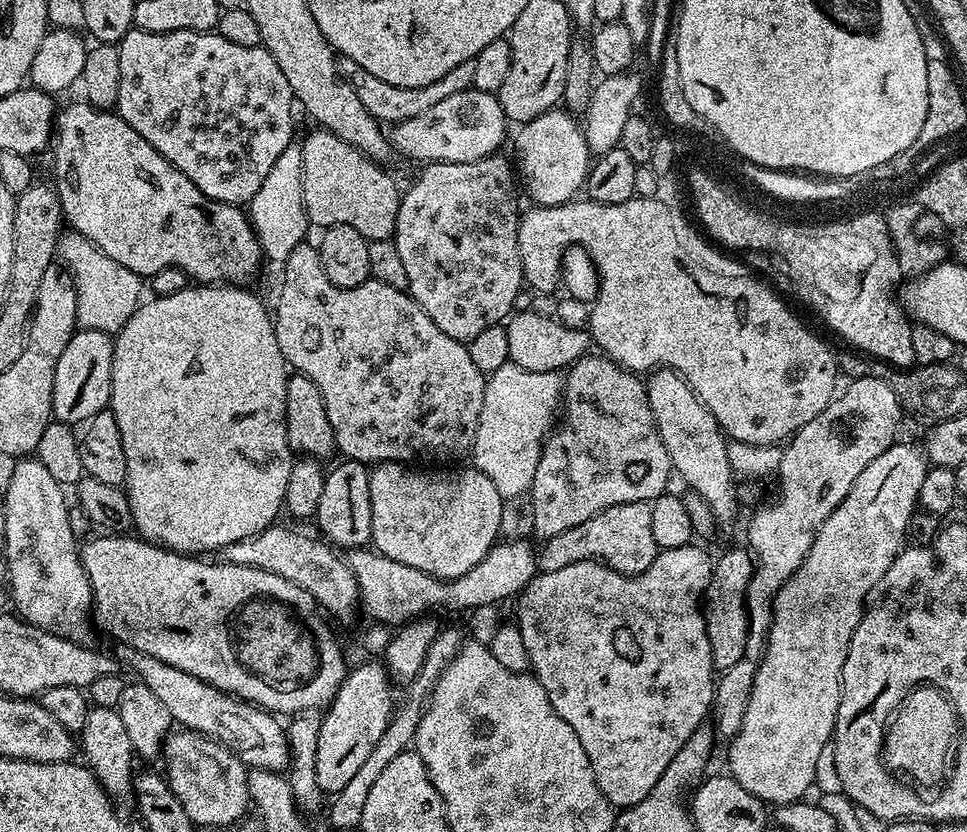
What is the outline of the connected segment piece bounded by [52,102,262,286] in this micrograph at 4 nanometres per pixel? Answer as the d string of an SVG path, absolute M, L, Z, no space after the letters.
M87 102L72 104L65 112L63 109L59 113L58 127L54 132L55 148L56 157L52 160L52 172L56 175L54 187L60 199L60 209L64 211L64 220L72 223L69 224L71 231L82 234L92 244L97 244L103 252L110 254L110 258L114 258L114 262L126 266L126 270L134 270L141 278L151 278L163 268L180 268L187 274L189 281L197 285L225 283L233 286L247 285L247 280L259 270L260 260L262 261L260 243L256 231L252 228L252 221L248 219L247 211L235 204L206 198L206 194L202 194L202 190L198 190L198 186L194 186L194 182L190 182L190 178L186 178L182 170L166 162L166 158L162 158L162 154L158 154L158 150L154 150L154 146L150 146L150 142L146 142L146 138L142 138L142 134L138 134L138 130L134 130L134 126L126 123L115 111L97 111Z

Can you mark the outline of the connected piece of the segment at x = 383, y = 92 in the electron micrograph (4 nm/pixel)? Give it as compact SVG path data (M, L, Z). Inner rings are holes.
M340 56L336 65L340 75L354 90L354 94L358 94L362 106L366 106L366 110L375 120L388 126L401 124L410 118L415 118L418 114L423 114L426 110L430 110L430 106L442 102L442 98L450 98L450 94L464 92L472 87L474 82L474 60L467 60L454 66L454 70L442 74L442 78L438 78L438 82L430 82L430 86L390 86L390 82L382 82L382 78L374 78L374 74L370 74L370 70L362 70L362 66L358 66L358 62L345 56Z

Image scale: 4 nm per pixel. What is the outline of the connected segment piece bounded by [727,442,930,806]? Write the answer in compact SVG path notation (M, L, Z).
M897 442L888 447L885 452L878 454L862 474L852 483L850 494L832 511L830 518L822 522L818 534L808 551L808 557L798 566L798 570L778 590L776 599L772 601L772 625L768 631L768 639L764 641L764 654L760 657L760 663L756 665L756 677L754 686L750 690L750 698L746 702L744 717L740 719L740 729L738 734L731 737L728 748L728 768L727 771L735 780L740 781L742 790L750 790L750 794L759 796L761 800L772 806L782 804L794 804L805 799L808 787L816 780L816 767L820 764L820 755L824 752L824 747L829 747L836 731L836 715L838 714L838 702L840 701L840 683L842 682L842 666L846 666L846 654L850 646L850 638L854 638L854 630L858 630L858 622L864 617L865 607L876 588L876 583L890 570L894 558L905 547L904 535L907 537L910 532L912 513L917 511L922 482L926 482L930 464L926 459L925 453L920 452L912 444Z

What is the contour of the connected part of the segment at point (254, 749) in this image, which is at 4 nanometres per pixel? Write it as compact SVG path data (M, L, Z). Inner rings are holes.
M115 641L112 647L110 653L120 666L125 671L130 670L139 683L150 686L150 691L166 705L166 710L170 710L173 721L181 729L200 732L212 740L227 745L248 768L261 768L278 773L283 773L287 769L288 733L282 724L276 721L279 719L273 713L238 700L235 696L229 696L213 684L194 678L194 674L178 670L178 666L170 666L158 658L150 658L150 654L128 643Z

